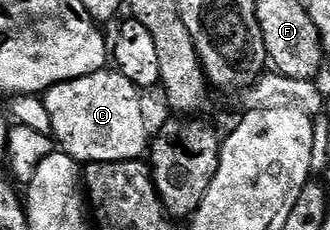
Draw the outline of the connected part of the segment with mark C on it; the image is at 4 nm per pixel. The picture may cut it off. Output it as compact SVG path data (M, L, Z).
M106 67L98 73L83 75L74 81L64 81L45 90L43 100L51 117L52 138L60 152L71 155L78 163L91 161L136 161L146 156L151 144L151 129L145 122L145 109L141 106L142 94L116 68Z

